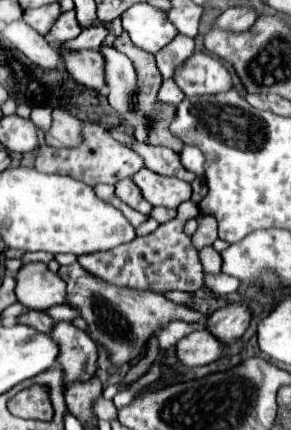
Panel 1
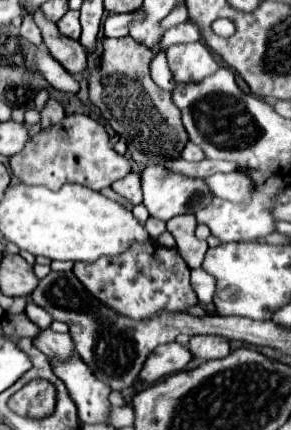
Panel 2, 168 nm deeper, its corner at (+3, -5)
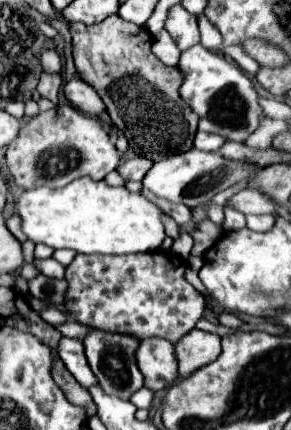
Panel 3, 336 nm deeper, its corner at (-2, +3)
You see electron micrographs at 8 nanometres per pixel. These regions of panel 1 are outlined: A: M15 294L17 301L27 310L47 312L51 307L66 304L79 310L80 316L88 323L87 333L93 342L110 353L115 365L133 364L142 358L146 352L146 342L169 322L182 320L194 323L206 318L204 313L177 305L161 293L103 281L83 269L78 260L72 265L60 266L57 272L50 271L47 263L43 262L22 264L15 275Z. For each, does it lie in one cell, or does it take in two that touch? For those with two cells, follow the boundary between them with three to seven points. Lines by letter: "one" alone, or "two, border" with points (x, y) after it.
A: two, border (57, 272), (65, 283), (67, 303)

